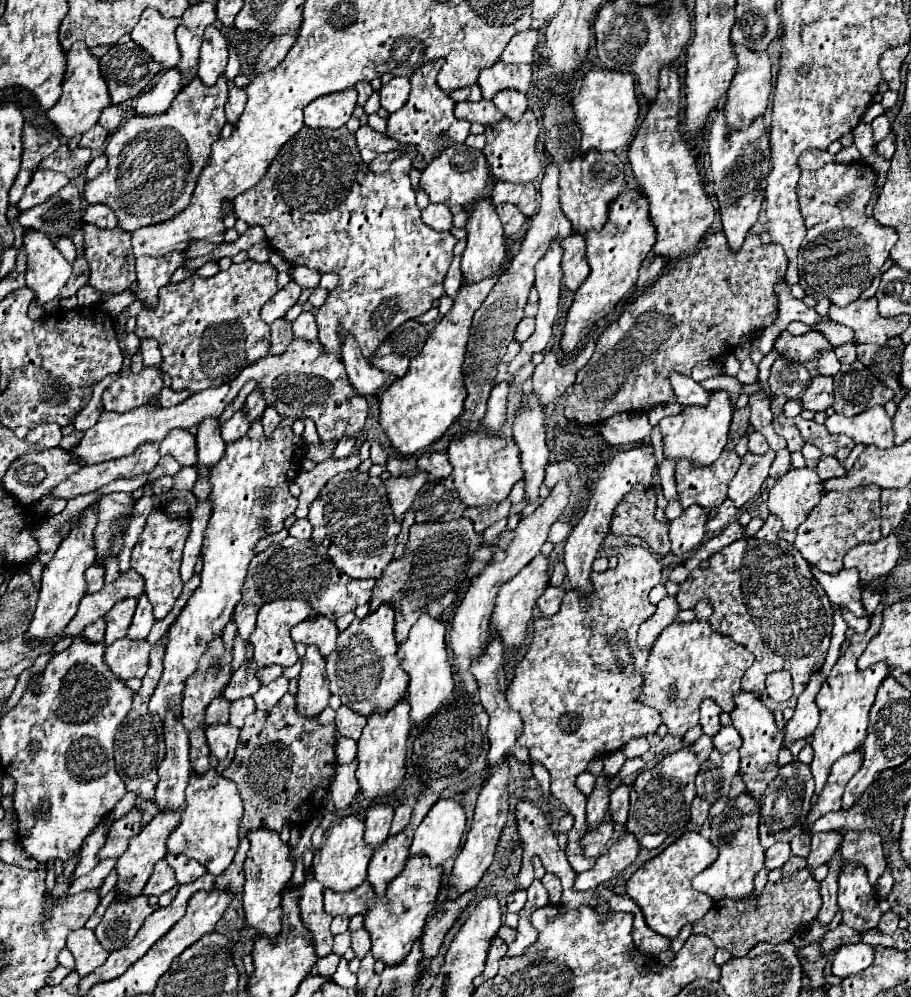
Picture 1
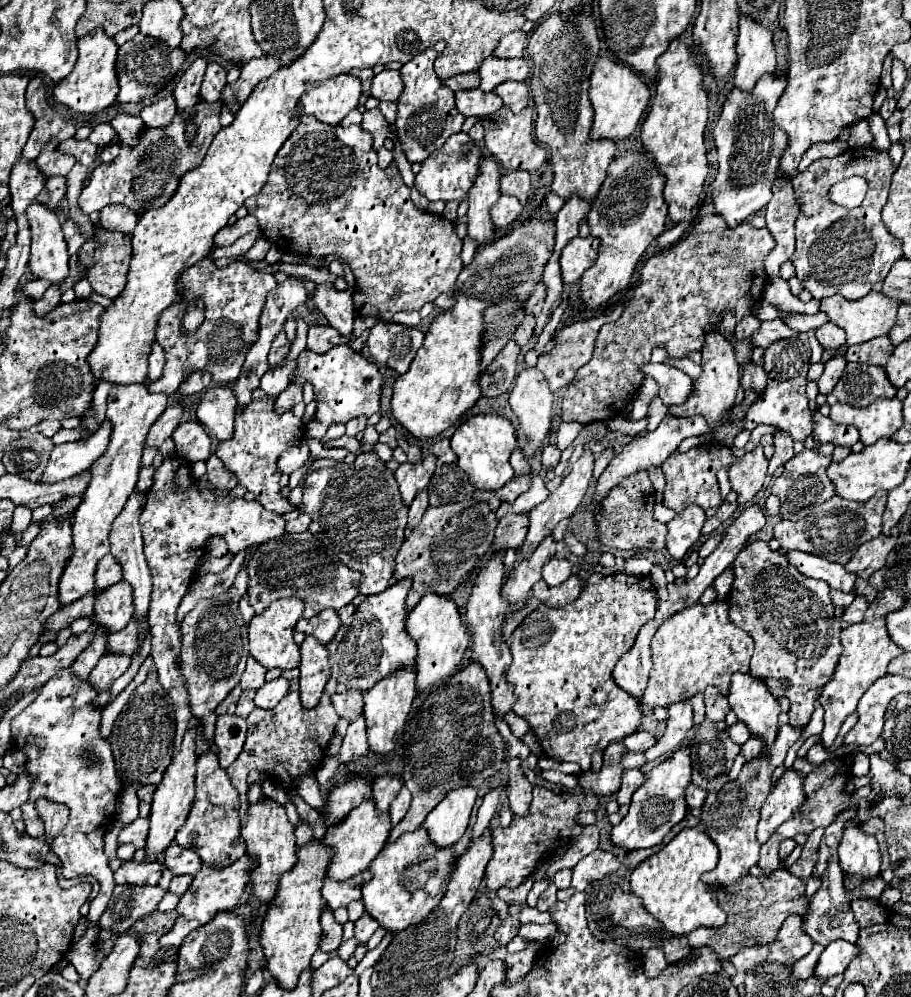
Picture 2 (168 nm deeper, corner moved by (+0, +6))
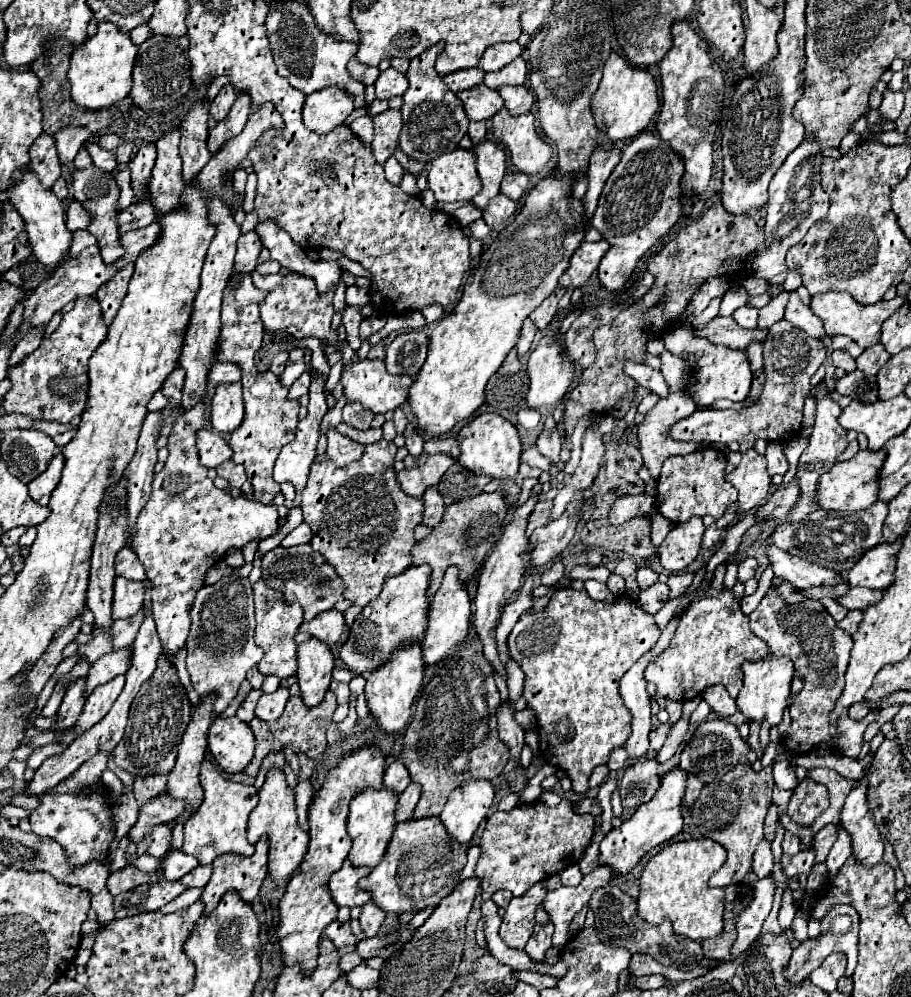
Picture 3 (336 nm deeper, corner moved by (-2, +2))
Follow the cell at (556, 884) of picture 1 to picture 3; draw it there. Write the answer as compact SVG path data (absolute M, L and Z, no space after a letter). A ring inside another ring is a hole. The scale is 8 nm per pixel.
M569 865L567 869L563 869L563 871L559 873L559 877L561 877L563 885L579 885L583 875L581 875L581 871L579 871L579 865Z

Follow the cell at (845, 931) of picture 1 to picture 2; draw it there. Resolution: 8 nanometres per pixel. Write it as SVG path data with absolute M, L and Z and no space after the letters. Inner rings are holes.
M815 943L809 955L805 955L805 957L797 959L795 963L787 965L787 969L791 969L791 977L793 977L793 979L797 979L797 981L811 977L811 975L815 973L815 965L817 965L817 961L819 961L819 955L823 953L823 949L825 949L823 945Z

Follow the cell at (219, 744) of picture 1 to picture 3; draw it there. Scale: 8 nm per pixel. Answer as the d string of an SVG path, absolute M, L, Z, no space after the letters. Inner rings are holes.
M215 717L207 741L217 765L229 775L245 771L255 753L255 735L239 717Z

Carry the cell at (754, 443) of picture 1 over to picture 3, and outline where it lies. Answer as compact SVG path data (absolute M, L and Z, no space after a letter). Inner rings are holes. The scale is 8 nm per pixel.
M769 443L767 447L767 467L769 467L769 473L771 475L785 475L789 471L789 463L781 451L781 445L779 443Z

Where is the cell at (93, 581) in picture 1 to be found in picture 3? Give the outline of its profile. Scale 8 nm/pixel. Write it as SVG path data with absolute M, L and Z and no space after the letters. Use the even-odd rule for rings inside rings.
M129 547L119 551L117 561L115 561L115 571L117 571L117 575L123 575L123 577L133 579L133 581L145 581L147 579L145 567L141 565L139 557Z

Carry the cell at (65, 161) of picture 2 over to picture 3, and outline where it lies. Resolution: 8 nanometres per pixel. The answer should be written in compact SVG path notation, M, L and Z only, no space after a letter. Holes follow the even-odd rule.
M65 127L59 129L55 133L55 143L57 143L57 151L59 151L59 159L61 165L65 169L73 167L73 159L77 155L77 151L85 145L85 141L89 141L93 137L93 133L85 127Z

